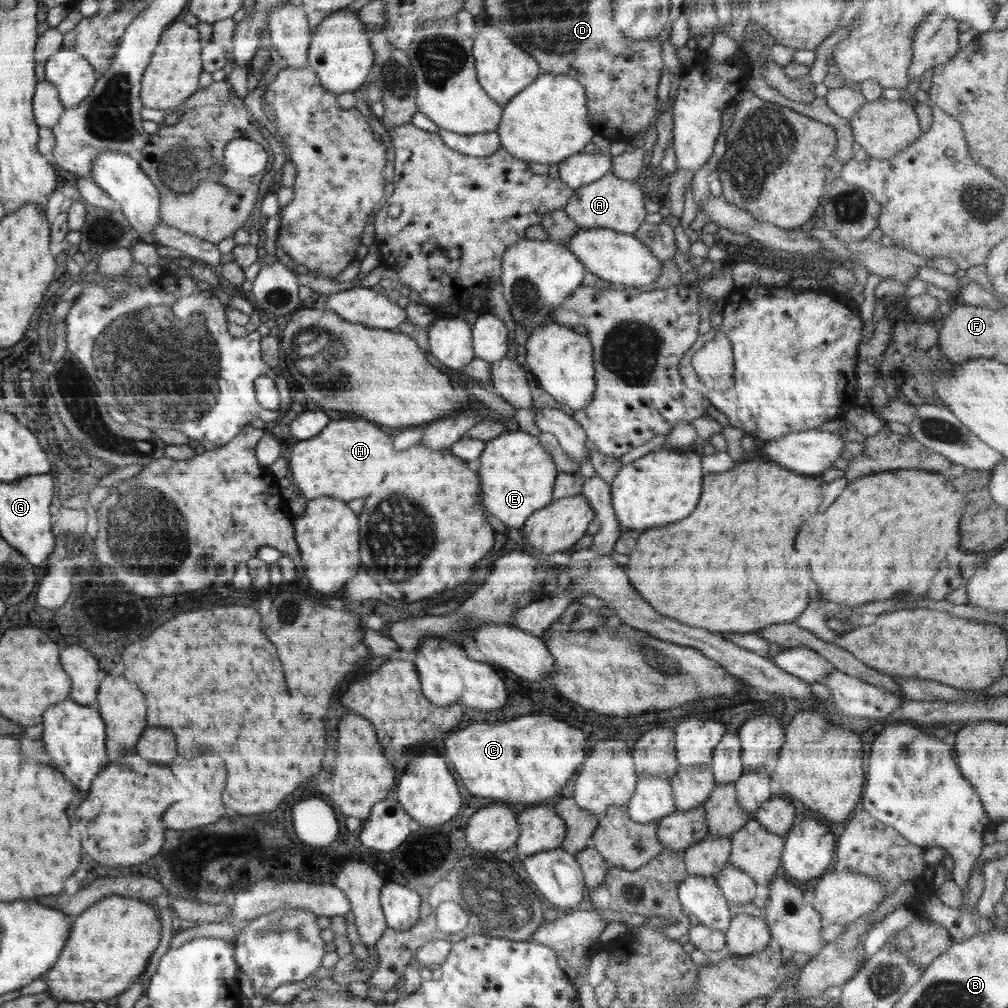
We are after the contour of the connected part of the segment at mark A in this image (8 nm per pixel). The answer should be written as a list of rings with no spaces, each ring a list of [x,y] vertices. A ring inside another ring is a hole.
[[[608,172],[598,180],[581,186],[568,199],[563,210],[581,227],[608,227],[632,235],[644,222],[644,188],[639,180],[626,180]]]

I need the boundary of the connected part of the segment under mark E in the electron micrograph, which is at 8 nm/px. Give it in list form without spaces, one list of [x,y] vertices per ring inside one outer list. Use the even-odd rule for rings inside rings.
[[[506,431],[489,440],[478,459],[484,488],[484,506],[506,526],[522,528],[532,512],[548,506],[553,501],[556,465],[552,455],[540,444],[539,438],[529,431]]]

